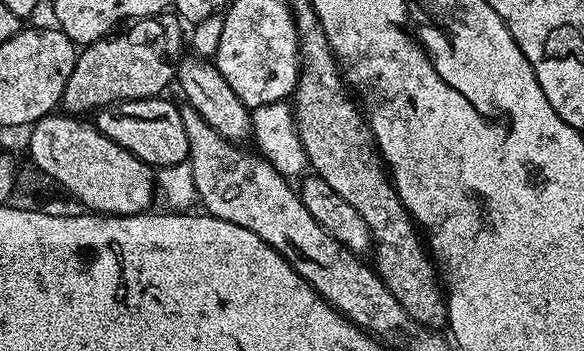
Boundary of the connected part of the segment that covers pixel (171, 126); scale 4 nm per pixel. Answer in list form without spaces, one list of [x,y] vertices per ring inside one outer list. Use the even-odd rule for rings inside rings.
[[[159,96],[108,105],[95,113],[94,123],[100,133],[130,150],[148,167],[159,170],[180,165],[187,161],[189,154],[189,139],[186,137],[185,123],[182,122],[182,110],[164,99]]]

